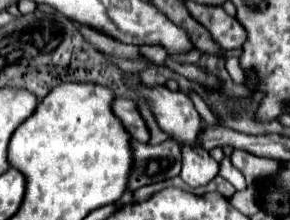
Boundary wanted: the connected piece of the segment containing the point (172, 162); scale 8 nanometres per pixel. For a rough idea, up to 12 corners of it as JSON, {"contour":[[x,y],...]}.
{"contour":[[174,139],[134,141],[130,191],[180,175],[182,151]]}

